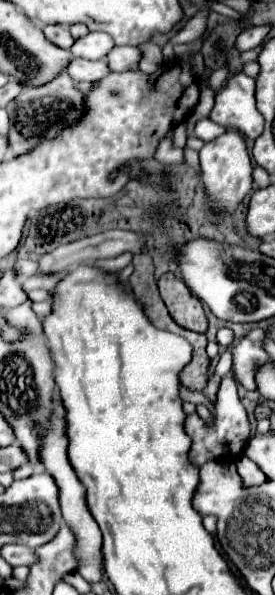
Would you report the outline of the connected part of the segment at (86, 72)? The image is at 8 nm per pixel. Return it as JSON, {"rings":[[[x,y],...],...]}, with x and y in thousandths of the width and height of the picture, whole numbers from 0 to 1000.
{"rings":[[[284,96],[255,103],[240,119],[269,136],[364,136],[371,129],[385,129],[385,123],[400,123],[385,103],[320,103]]]}

